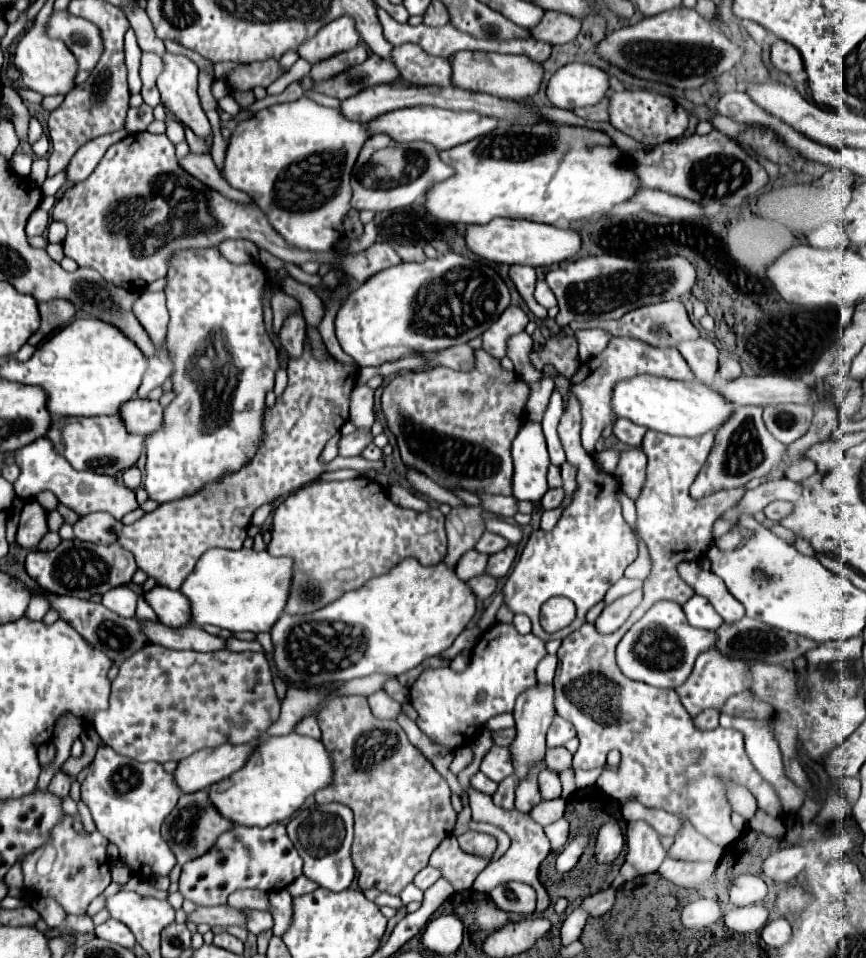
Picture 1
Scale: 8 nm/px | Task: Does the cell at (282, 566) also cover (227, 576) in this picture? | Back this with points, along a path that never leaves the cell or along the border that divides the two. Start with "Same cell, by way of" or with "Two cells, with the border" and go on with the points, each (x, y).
Same cell, by way of (254, 570)

